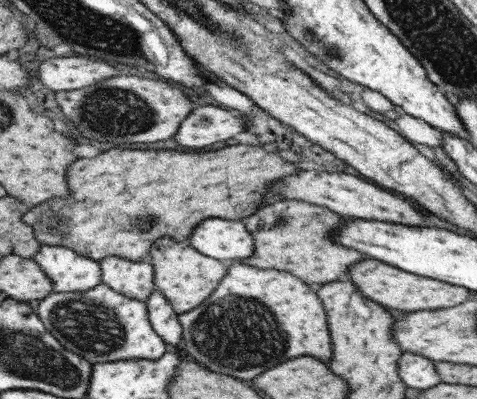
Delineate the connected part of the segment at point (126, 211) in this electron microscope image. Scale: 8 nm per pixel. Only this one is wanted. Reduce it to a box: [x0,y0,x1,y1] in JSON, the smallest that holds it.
[21,144,298,262]

